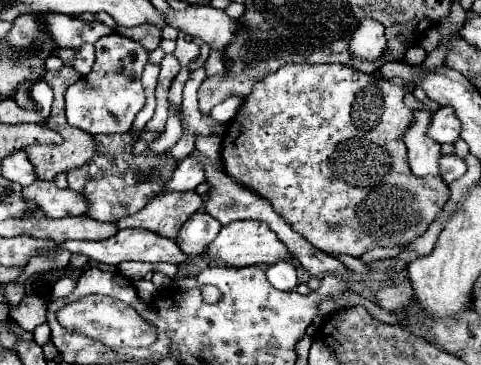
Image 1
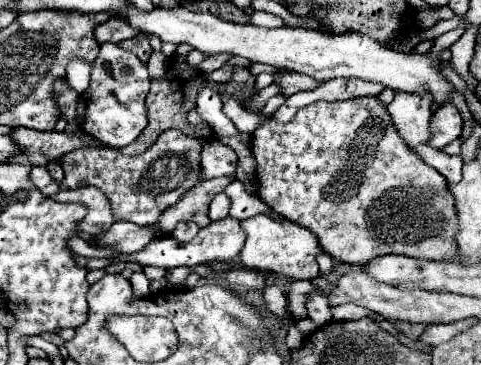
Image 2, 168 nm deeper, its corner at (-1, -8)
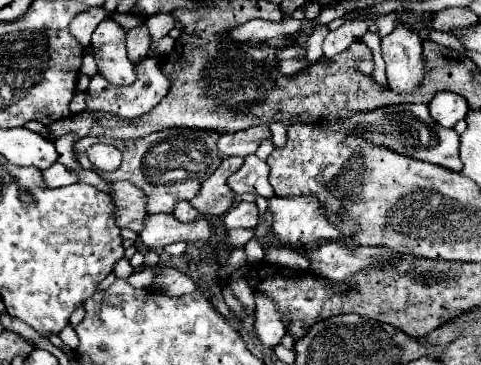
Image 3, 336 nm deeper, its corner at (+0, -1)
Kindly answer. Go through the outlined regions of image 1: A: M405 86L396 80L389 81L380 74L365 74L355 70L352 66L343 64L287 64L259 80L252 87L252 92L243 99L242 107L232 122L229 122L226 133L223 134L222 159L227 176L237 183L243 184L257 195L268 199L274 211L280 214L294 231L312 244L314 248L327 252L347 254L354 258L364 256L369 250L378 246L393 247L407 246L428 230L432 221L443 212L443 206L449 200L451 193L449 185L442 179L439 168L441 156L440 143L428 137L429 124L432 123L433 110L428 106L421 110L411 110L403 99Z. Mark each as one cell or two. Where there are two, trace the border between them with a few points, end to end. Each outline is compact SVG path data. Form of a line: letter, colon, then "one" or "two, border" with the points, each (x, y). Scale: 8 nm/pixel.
A: two, border (413, 110), (412, 118), (404, 132), (408, 166), (418, 176), (428, 174), (440, 175)

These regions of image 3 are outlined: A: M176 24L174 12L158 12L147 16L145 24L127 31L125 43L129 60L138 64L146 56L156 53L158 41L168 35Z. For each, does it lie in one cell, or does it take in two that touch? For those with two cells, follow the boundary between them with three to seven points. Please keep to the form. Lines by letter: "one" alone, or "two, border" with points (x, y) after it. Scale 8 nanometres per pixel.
A: two, border (145, 23), (151, 36), (151, 52)

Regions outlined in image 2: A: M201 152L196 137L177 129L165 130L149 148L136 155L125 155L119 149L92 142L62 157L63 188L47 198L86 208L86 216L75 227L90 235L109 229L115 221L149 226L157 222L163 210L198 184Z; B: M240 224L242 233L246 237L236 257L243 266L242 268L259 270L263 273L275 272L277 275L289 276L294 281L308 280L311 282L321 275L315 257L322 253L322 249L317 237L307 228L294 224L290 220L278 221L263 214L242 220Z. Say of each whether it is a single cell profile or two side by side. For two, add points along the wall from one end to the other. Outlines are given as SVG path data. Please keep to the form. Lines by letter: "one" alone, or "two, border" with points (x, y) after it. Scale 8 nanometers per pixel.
A: two, border (63, 188), (75, 188), (83, 185), (96, 187), (109, 202), (111, 214), (116, 220)
B: one

